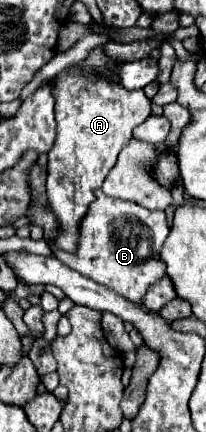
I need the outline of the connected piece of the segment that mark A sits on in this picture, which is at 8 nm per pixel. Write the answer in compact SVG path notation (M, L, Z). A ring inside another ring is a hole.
M98 46L94 48L88 58L80 64L76 64L74 68L68 68L64 72L60 72L56 76L56 86L54 86L54 96L56 96L56 142L54 148L48 152L48 178L46 178L46 200L48 206L52 210L52 214L58 220L58 236L50 240L50 244L58 250L66 250L66 252L76 252L78 246L78 238L80 238L80 222L84 218L84 214L88 212L88 206L94 200L94 190L98 190L104 182L104 178L108 176L108 172L112 170L112 166L116 164L116 158L120 154L120 150L130 142L132 138L132 130L142 124L148 116L150 116L150 98L144 94L144 90L126 90L116 82L110 82L108 78L104 78L100 72L106 66L112 66L114 62L110 62L104 56L104 50ZM78 68L88 70L92 76L84 78L80 76Z

